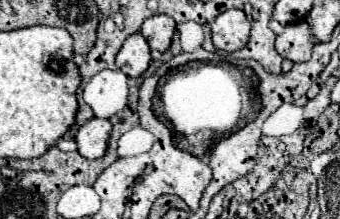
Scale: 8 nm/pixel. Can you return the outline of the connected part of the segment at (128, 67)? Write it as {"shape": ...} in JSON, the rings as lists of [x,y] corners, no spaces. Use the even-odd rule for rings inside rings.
{"shape":[[[139,32],[131,34],[117,54],[119,70],[131,78],[137,78],[149,68],[149,64],[151,64],[151,54],[147,40]]]}

